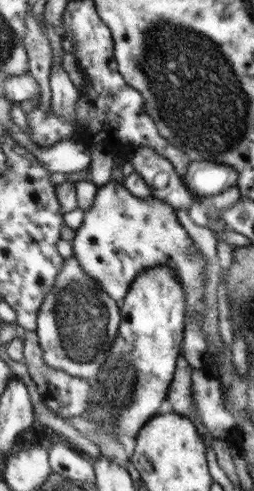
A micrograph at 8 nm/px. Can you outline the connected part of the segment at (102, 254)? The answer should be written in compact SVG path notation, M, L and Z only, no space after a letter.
M123 178L110 181L108 185L98 188L93 205L89 210L84 210L85 218L81 227L75 232L75 239L72 241L73 254L81 265L81 268L94 279L97 279L97 286L109 298L115 302L123 302L131 284L137 275L146 268L158 264L168 264L176 273L183 286L185 293L187 322L191 318L197 320L198 325L204 326L204 314L206 314L205 297L205 257L197 247L195 241L189 237L187 230L180 224L175 210L165 201L153 198L135 198L129 190L125 189Z

